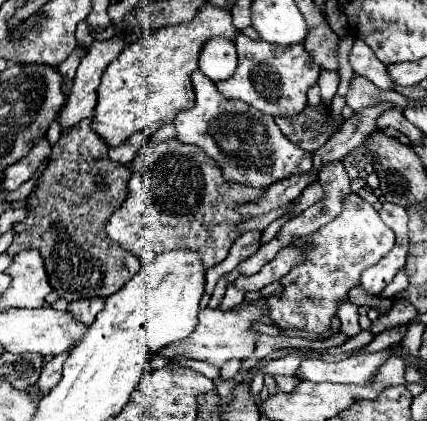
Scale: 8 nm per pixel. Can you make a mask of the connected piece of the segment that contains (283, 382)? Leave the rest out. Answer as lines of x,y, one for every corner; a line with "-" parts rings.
284,376
275,377
275,381
277,381
277,387
279,387
279,391
283,391
283,393
292,392
297,385
300,383
300,380
296,376

